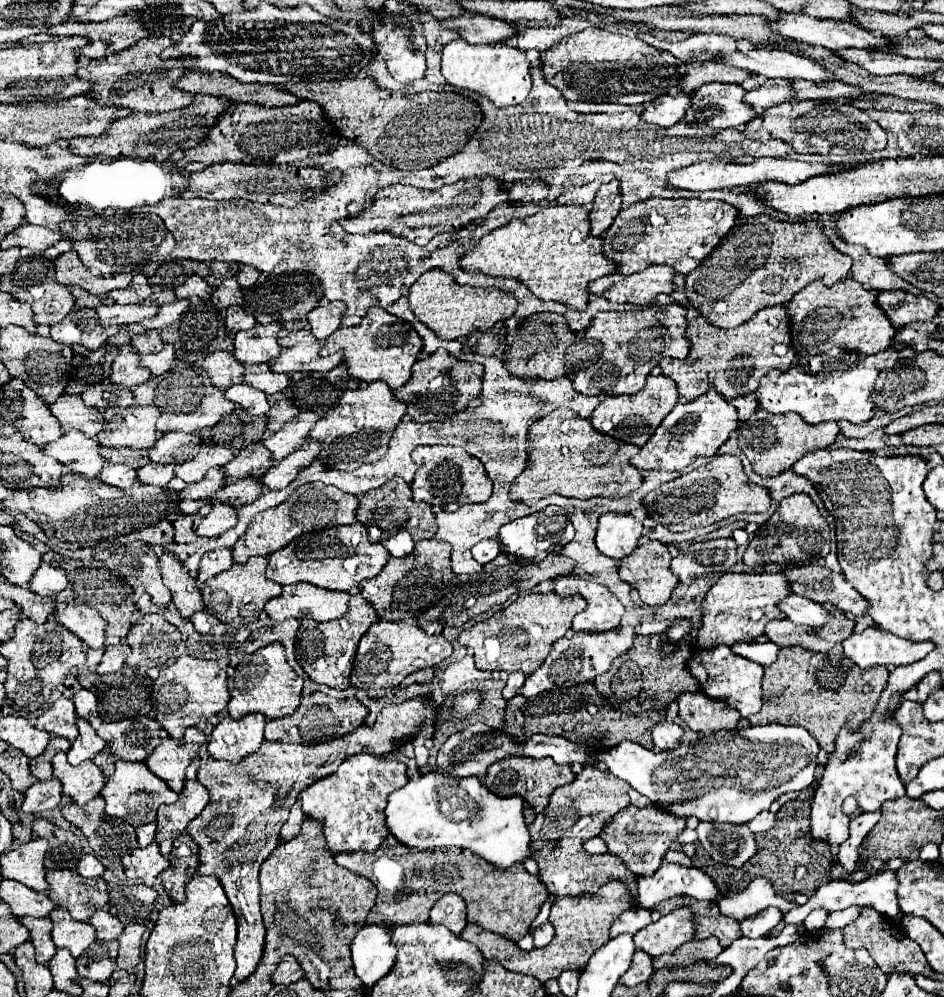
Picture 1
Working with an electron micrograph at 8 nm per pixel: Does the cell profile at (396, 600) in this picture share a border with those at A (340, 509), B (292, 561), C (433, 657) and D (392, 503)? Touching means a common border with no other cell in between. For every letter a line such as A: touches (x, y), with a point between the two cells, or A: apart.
A: apart
B: touches (373, 576)
C: touches (398, 622)
D: touches (425, 538)

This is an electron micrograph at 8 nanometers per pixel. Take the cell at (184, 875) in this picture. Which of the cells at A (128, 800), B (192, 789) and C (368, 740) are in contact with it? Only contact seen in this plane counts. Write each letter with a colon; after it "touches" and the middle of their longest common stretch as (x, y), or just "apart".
A: apart
B: touches (174, 840)
C: touches (198, 849)

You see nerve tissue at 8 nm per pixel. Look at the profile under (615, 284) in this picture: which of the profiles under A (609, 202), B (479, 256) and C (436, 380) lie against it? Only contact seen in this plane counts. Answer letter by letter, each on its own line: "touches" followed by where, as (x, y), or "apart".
A: apart
B: touches (599, 278)
C: apart

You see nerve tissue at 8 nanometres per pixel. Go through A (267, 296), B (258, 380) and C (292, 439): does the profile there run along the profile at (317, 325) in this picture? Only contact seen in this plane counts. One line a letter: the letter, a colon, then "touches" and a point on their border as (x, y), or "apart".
A: touches (309, 312)
B: apart
C: apart

